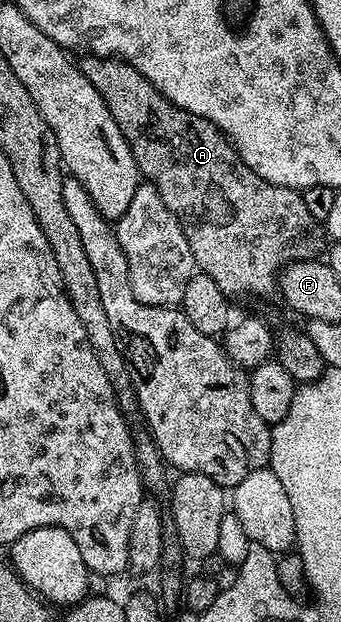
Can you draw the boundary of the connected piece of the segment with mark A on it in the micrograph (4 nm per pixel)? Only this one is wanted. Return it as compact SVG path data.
M86 55L80 61L80 68L88 83L100 91L108 111L112 111L112 119L116 119L136 159L139 174L154 184L156 191L160 191L160 199L168 203L168 211L176 215L188 239L188 247L192 247L195 266L216 279L226 297L237 299L249 293L254 297L266 297L270 292L275 292L279 273L291 261L309 261L323 252L323 226L312 219L301 192L260 179L256 171L238 160L238 152L231 145L230 138L225 137L211 121L176 107L176 103L152 87L152 83L148 83L148 79L144 79L136 67L115 56Z

